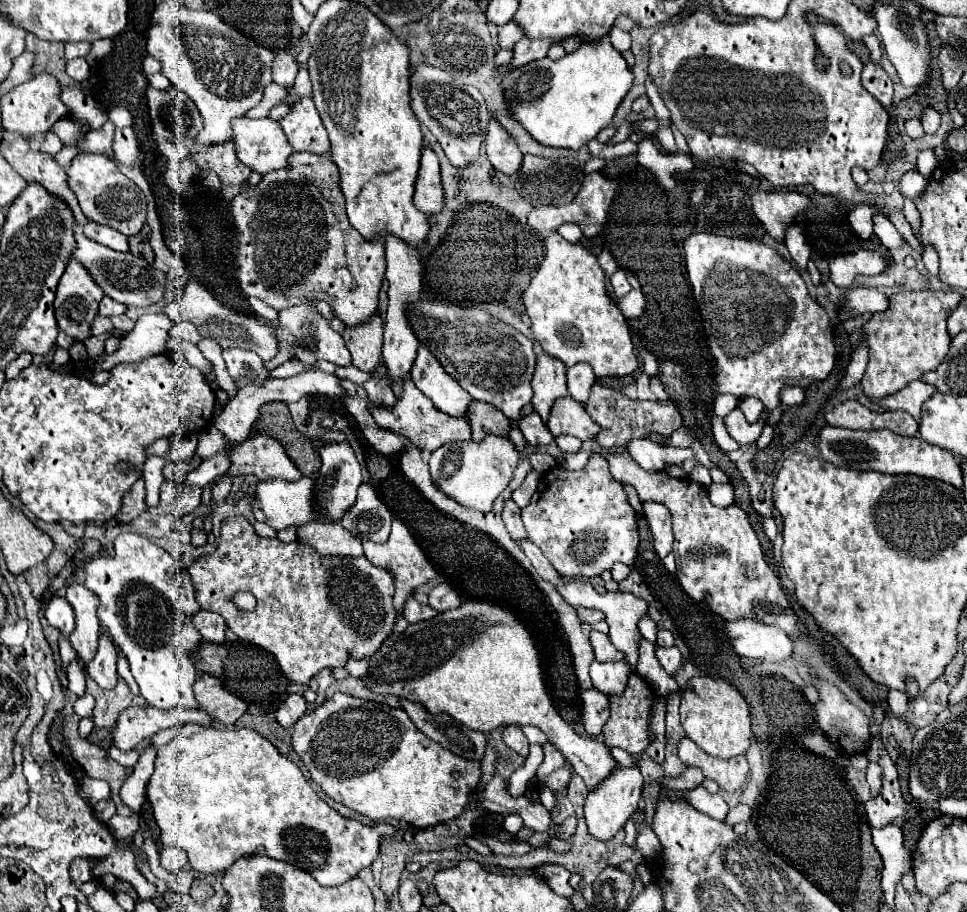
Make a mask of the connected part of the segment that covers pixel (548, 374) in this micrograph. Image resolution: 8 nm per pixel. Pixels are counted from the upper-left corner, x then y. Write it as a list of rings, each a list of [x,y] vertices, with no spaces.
[[[548,354],[538,356],[536,360],[536,372],[532,378],[532,406],[542,416],[542,420],[548,420],[550,406],[556,398],[566,396],[566,366],[558,358],[552,358]]]

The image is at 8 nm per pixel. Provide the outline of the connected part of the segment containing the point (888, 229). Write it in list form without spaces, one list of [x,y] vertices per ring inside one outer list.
[[[878,212],[878,216],[874,216],[872,222],[874,222],[874,234],[880,238],[880,242],[886,248],[898,248],[898,246],[902,246],[902,236],[894,228],[894,224],[888,220],[888,216],[884,216],[884,214]]]

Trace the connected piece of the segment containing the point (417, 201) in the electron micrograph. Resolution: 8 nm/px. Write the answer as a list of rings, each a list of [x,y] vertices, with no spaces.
[[[432,148],[422,150],[420,170],[414,186],[414,206],[424,214],[436,214],[442,210],[442,184],[440,184],[440,166]]]

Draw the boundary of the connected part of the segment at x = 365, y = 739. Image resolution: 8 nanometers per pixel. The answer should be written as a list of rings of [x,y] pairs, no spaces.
[[[334,694],[314,712],[304,714],[304,718],[300,718],[294,726],[292,746],[308,768],[312,780],[332,800],[368,816],[374,822],[404,820],[418,830],[426,830],[436,824],[460,818],[472,800],[470,794],[482,780],[480,762],[460,758],[458,754],[444,750],[444,746],[440,746],[438,742],[424,738],[424,734],[416,730],[414,722],[404,710],[390,708],[380,702],[354,698],[348,694]]]

